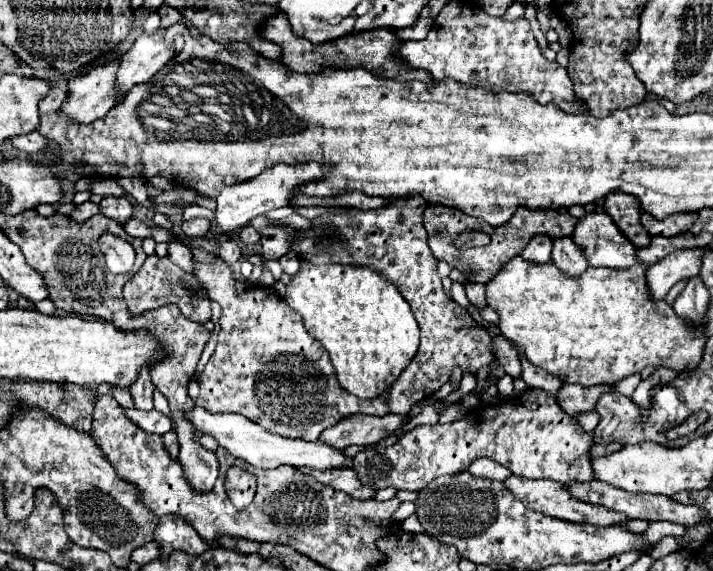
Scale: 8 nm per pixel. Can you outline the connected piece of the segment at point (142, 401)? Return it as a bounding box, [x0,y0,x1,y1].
[129,370,155,410]

